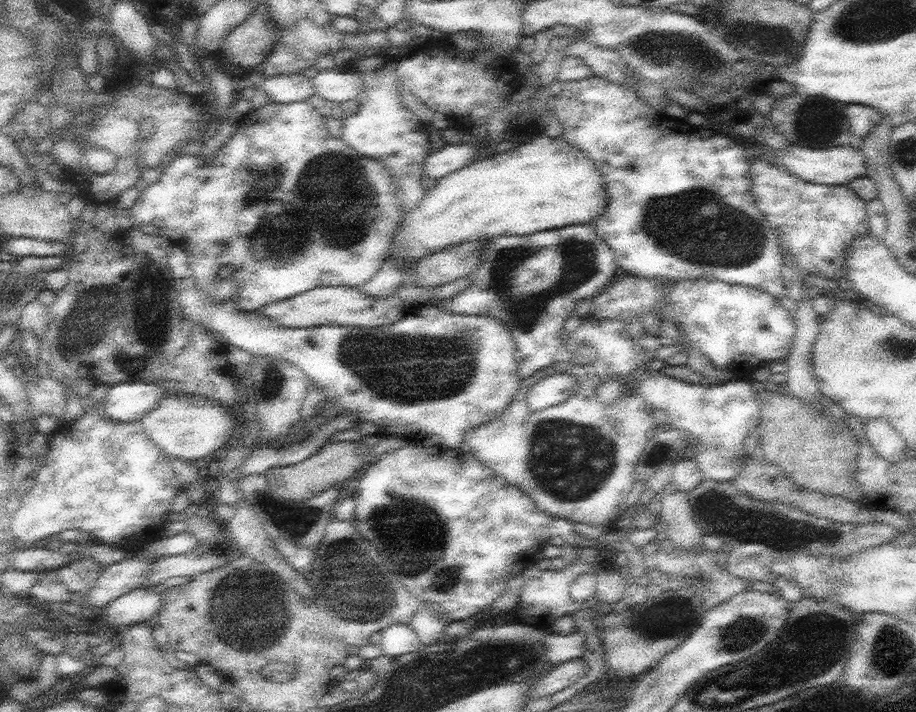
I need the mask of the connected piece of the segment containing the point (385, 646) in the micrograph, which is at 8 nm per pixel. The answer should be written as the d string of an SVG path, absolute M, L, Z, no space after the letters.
M391 624L381 633L383 635L379 646L383 654L391 657L416 652L424 647L417 632L409 624Z

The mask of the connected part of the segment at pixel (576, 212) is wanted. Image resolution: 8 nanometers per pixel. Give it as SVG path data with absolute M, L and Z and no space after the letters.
M559 131L558 134L560 136L556 138L548 138L542 134L532 142L518 146L506 154L486 158L482 162L473 161L472 164L438 180L435 187L427 189L416 209L406 210L404 217L399 220L386 261L396 260L396 264L405 261L409 266L402 269L402 272L407 275L420 258L470 240L492 241L500 236L530 236L556 228L594 224L606 211L607 184L604 175L585 152L574 148Z

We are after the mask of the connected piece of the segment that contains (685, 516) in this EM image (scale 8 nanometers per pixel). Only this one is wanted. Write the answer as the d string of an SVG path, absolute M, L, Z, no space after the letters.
M668 482L663 490L658 495L659 500L662 502L662 510L660 510L660 515L663 520L665 520L666 529L664 530L668 538L677 546L683 549L690 549L693 551L703 551L703 532L699 528L696 522L695 516L693 514L692 506L689 504L689 493L680 490L678 485L674 482Z

